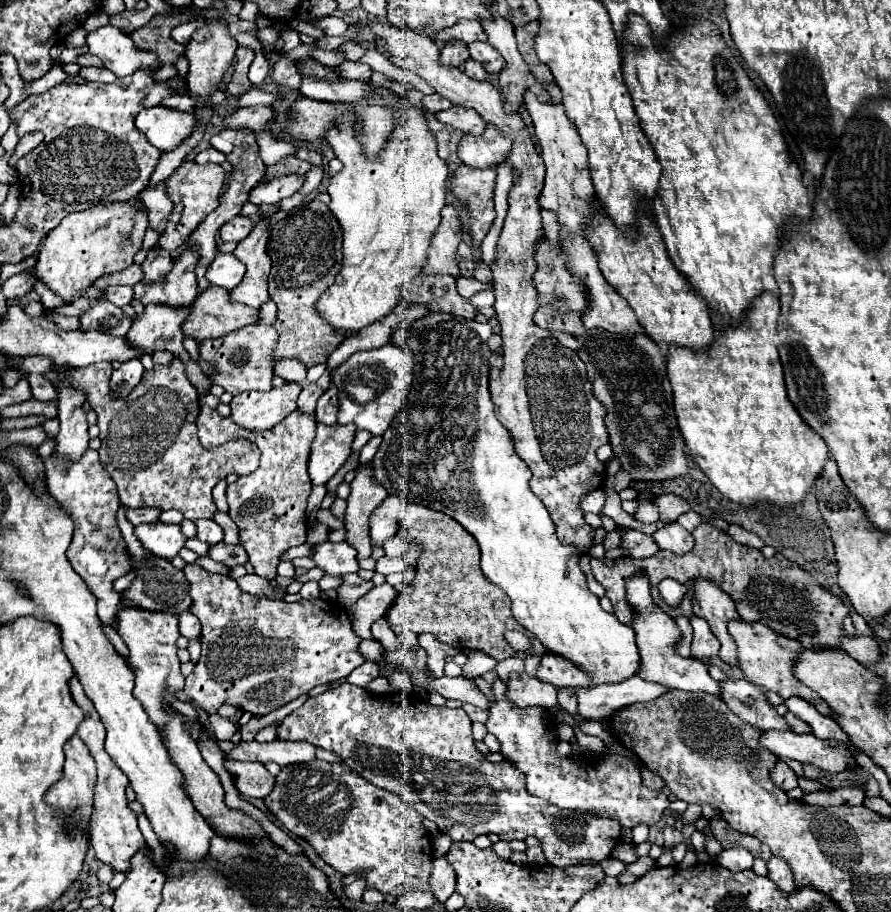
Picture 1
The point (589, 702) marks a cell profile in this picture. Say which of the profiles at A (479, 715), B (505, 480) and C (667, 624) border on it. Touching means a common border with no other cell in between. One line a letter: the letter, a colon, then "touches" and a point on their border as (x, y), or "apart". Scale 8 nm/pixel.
A: apart
B: touches (613, 681)
C: touches (652, 681)

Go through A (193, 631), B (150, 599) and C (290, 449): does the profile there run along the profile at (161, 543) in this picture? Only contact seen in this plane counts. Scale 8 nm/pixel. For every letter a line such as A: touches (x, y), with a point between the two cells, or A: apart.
A: apart
B: touches (163, 557)
C: apart

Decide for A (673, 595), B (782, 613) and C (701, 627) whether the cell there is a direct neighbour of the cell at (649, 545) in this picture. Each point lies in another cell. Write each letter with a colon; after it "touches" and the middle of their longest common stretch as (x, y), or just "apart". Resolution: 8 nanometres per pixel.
A: apart
B: touches (640, 558)
C: apart

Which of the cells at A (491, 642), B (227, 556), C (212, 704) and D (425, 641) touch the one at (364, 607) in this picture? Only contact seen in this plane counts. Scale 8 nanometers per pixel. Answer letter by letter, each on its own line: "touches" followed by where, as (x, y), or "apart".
A: touches (392, 605)
B: apart
C: touches (352, 626)
D: apart

